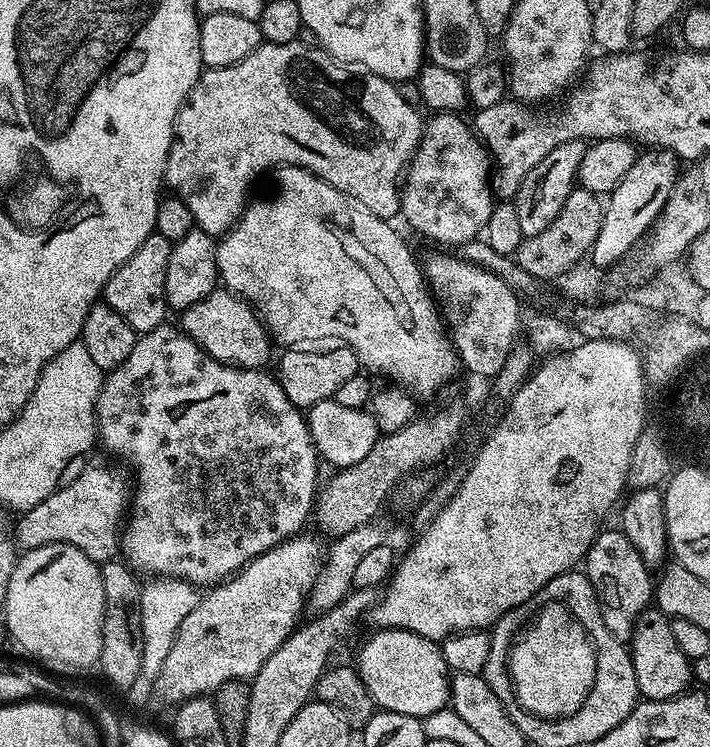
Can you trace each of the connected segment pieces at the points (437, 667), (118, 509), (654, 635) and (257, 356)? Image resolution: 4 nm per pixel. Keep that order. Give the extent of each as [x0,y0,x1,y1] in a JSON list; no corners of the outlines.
[[358,628,450,718],[14,464,130,562],[630,606,693,700],[178,286,273,369]]

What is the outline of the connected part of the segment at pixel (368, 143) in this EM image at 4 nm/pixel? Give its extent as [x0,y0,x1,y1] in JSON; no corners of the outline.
[164,42,425,238]

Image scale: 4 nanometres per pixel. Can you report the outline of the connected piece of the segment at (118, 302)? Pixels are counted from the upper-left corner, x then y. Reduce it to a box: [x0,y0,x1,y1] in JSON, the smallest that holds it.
[102,232,173,334]

